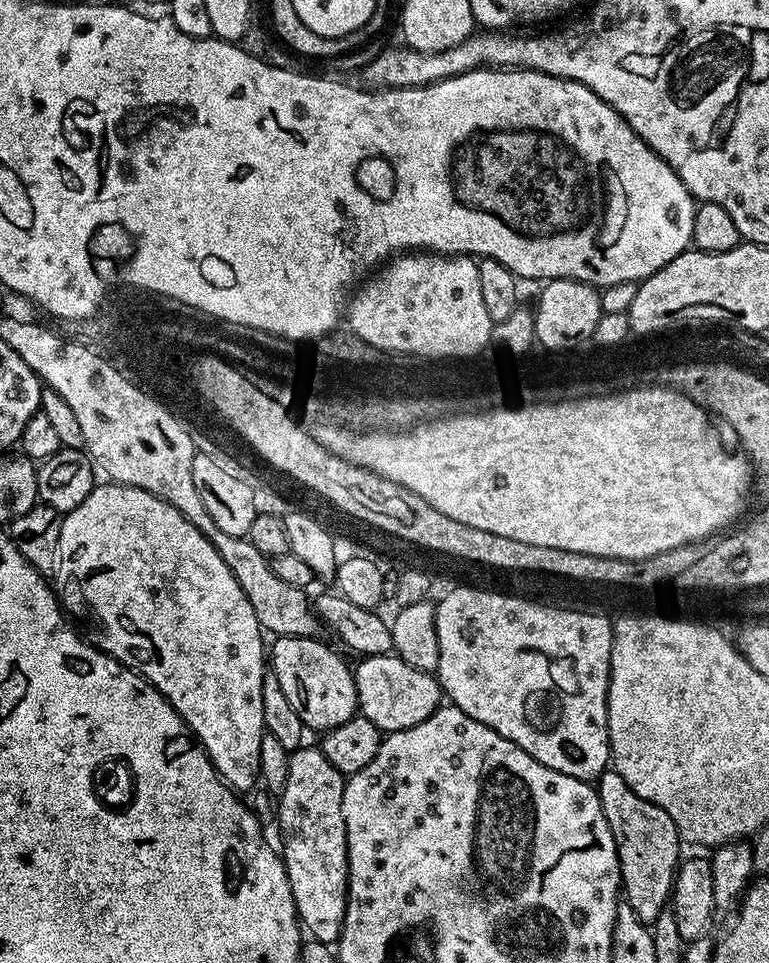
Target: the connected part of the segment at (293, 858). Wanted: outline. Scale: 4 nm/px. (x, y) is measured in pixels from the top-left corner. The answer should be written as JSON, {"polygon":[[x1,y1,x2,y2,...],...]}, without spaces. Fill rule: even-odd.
{"polygon":[[301,746,291,753,290,774,286,774,286,786,278,794,276,820,280,826,279,847,282,849,284,869,290,878,290,890,294,894,294,906,300,916,301,929,311,939,332,946,342,934,348,905,348,843,346,818,342,818,342,794,346,777,319,747,308,747]]}

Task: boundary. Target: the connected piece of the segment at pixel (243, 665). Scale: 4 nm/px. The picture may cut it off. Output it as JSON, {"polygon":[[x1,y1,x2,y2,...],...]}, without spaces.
{"polygon":[[103,482,104,484,97,483,93,487,89,496,76,507,72,512,63,513,60,521,60,537,58,538,58,559,56,562,56,571,54,573,54,591,59,599,61,608,69,617,77,616,80,620,85,620,88,624,93,624,96,629,93,630,92,636,95,647,99,649,103,655,113,656,120,664,126,665,132,672,137,672,141,678,150,681,160,693,163,694,167,700,174,706,174,710,178,715,188,723,188,728,192,732,193,737,198,741,204,753,208,755,209,760,212,761,213,766,216,768,216,773,220,775,220,779,228,785,229,788,235,790,237,793,244,794,247,788,249,790,257,787,260,780,260,751,262,750,262,738,266,735,264,731,264,719,262,718,262,682,264,681,264,673,266,671,266,639,265,633,262,631,258,618,254,614,254,606,250,606,250,598,246,598,246,594,242,590,242,586,238,586,238,578,234,578,234,574,230,574,230,566,226,566,226,562,222,562,222,554,218,554,216,547,212,542,203,536,199,530,192,525,183,514,180,513,174,506,170,506,162,498,158,498,154,494,150,494,141,488,134,486,126,486,125,484,117,484,115,482]]}

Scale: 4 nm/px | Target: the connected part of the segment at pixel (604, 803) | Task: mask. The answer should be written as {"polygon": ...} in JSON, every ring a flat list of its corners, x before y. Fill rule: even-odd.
{"polygon":[[605,770,598,777,598,791,602,814,610,826,612,837,616,843,616,853,620,859,623,899,630,906,630,910,634,910,634,914,638,914,638,918,643,924,655,925,658,914,669,903,672,895,672,881,676,879,676,869,682,860,682,855,680,856,682,841,674,826,674,818,670,818,670,814,666,814,666,810,654,806,654,802,646,802,646,798,638,798,638,794,634,794,634,790,630,790,630,786,626,786,626,782,622,782,622,774,618,774,614,770]]}

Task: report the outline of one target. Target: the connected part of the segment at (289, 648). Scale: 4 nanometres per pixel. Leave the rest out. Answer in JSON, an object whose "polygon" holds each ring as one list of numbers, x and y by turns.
{"polygon":[[278,636,270,644,270,670,278,678,278,684,282,686,282,694,286,694,286,699,290,701,290,706,302,718,305,729,312,728,317,734,323,734,342,726,351,716,358,712,358,690,356,689,355,671,331,648,328,644,323,644,323,639,310,636]]}

